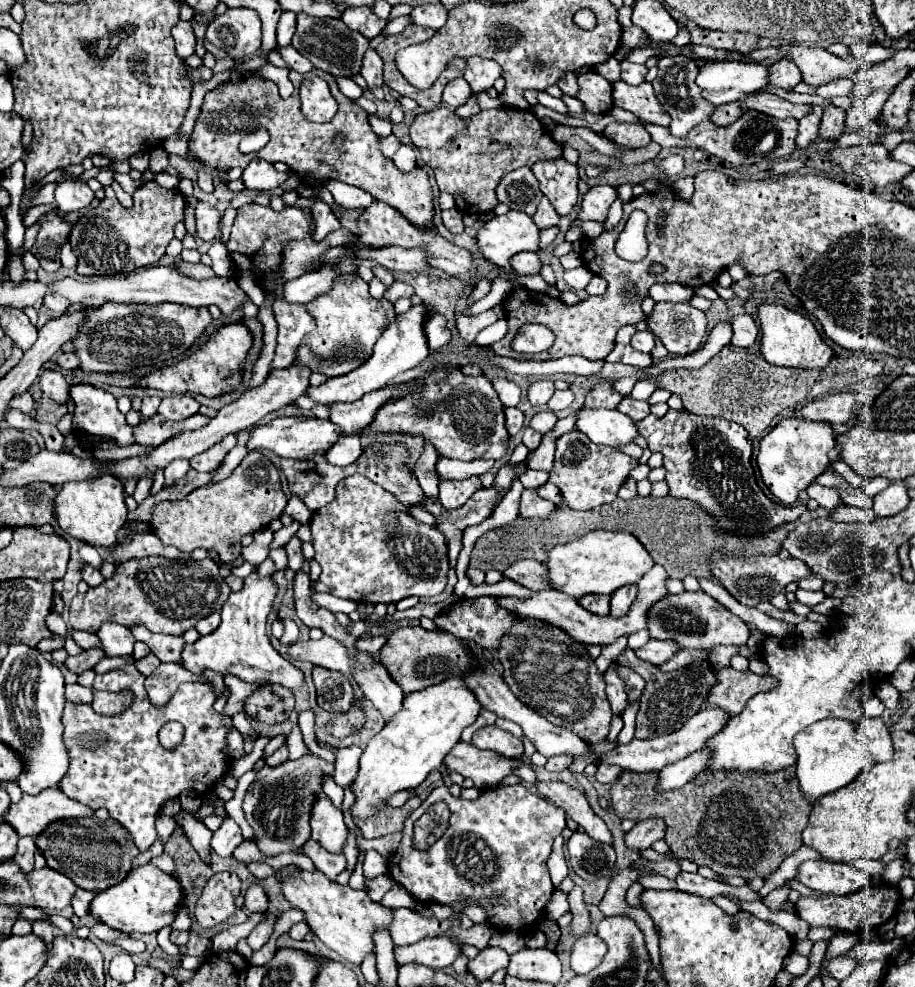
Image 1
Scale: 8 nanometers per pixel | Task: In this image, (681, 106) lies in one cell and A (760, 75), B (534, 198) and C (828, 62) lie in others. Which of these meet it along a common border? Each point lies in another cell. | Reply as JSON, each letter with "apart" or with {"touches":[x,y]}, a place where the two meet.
{"A":{"touches":[700,90]},"B":"apart","C":"apart"}

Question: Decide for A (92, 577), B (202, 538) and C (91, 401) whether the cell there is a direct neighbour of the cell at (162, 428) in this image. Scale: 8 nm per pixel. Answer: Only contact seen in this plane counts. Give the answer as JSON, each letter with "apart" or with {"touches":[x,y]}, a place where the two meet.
{"A":"apart","B":"apart","C":{"touches":[133,435]}}

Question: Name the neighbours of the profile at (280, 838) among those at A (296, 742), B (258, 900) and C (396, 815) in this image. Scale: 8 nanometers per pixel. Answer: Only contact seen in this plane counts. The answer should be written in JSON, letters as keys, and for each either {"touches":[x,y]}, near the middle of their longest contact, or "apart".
{"A":{"touches":[299,757]},"B":"apart","C":"apart"}

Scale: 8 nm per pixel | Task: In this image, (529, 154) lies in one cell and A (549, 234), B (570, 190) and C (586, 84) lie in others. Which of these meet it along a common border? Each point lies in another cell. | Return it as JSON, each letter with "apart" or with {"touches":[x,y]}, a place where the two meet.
{"A":"apart","B":{"touches":[546,159]},"C":"apart"}

